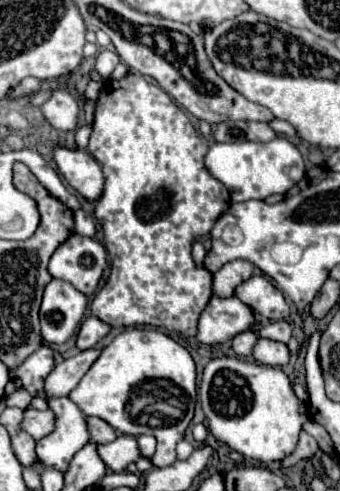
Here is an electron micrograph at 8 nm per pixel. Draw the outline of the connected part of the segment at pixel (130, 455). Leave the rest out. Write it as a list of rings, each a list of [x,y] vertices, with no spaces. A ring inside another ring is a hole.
[[[128,435],[118,437],[107,446],[99,446],[99,454],[113,472],[123,472],[130,463],[141,457],[135,437]]]

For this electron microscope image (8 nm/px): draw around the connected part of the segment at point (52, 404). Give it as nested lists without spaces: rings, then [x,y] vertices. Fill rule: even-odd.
[[[45,398],[49,408],[57,414],[57,430],[37,440],[35,454],[43,466],[53,466],[61,474],[67,472],[71,458],[89,442],[85,414],[69,398]]]

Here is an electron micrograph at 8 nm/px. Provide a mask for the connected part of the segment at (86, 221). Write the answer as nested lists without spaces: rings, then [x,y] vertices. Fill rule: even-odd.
[[[83,210],[75,212],[75,232],[81,236],[95,236],[95,224],[93,218],[89,214],[85,214]]]

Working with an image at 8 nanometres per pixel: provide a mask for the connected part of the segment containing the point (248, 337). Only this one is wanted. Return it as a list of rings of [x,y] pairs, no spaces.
[[[247,330],[247,332],[237,334],[237,336],[231,340],[231,346],[233,346],[235,354],[249,358],[249,356],[253,354],[253,346],[255,346],[255,342],[257,342],[257,334],[251,332],[251,330]]]

